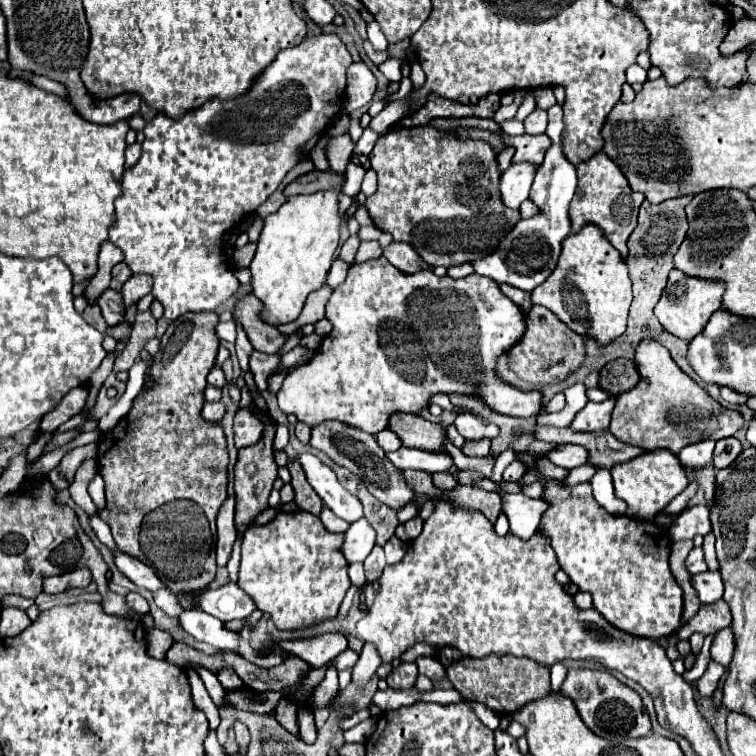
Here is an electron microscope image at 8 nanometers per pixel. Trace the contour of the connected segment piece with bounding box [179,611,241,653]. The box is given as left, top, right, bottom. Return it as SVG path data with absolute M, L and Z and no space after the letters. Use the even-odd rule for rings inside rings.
M183 611L179 617L181 627L195 639L213 645L217 651L239 653L239 633L229 631L219 619L205 611Z

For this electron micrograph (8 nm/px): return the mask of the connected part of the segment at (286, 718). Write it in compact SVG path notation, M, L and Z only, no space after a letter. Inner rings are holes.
M281 699L275 707L275 719L291 733L297 735L297 705L291 703L291 699Z

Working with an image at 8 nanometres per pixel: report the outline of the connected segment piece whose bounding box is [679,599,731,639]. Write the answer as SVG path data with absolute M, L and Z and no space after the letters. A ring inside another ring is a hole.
M721 599L711 605L701 605L697 615L693 619L689 619L687 625L681 627L679 637L687 639L691 633L711 635L711 633L727 627L729 623L731 623L731 611L727 609L727 603Z

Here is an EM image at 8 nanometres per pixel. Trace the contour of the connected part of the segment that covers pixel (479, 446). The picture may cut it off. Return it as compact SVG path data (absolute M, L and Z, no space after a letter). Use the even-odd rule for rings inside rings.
M487 437L483 441L465 441L461 451L467 457L485 457L489 453L489 445L491 445L491 441Z

